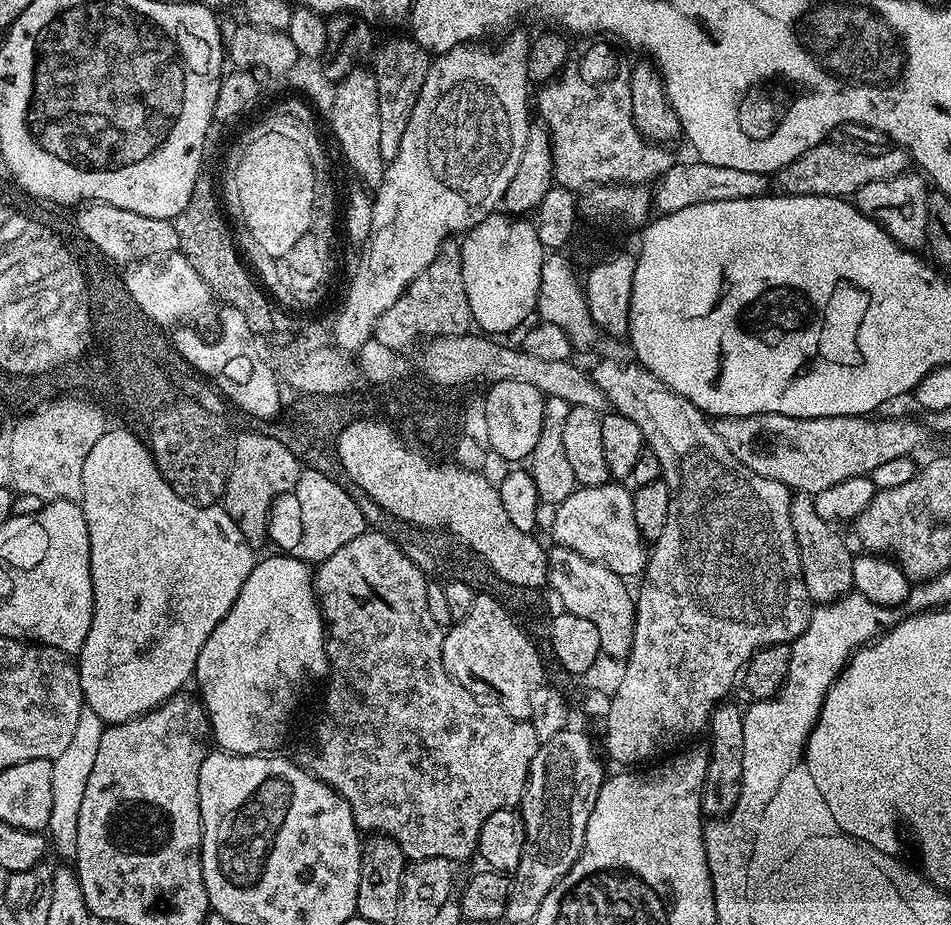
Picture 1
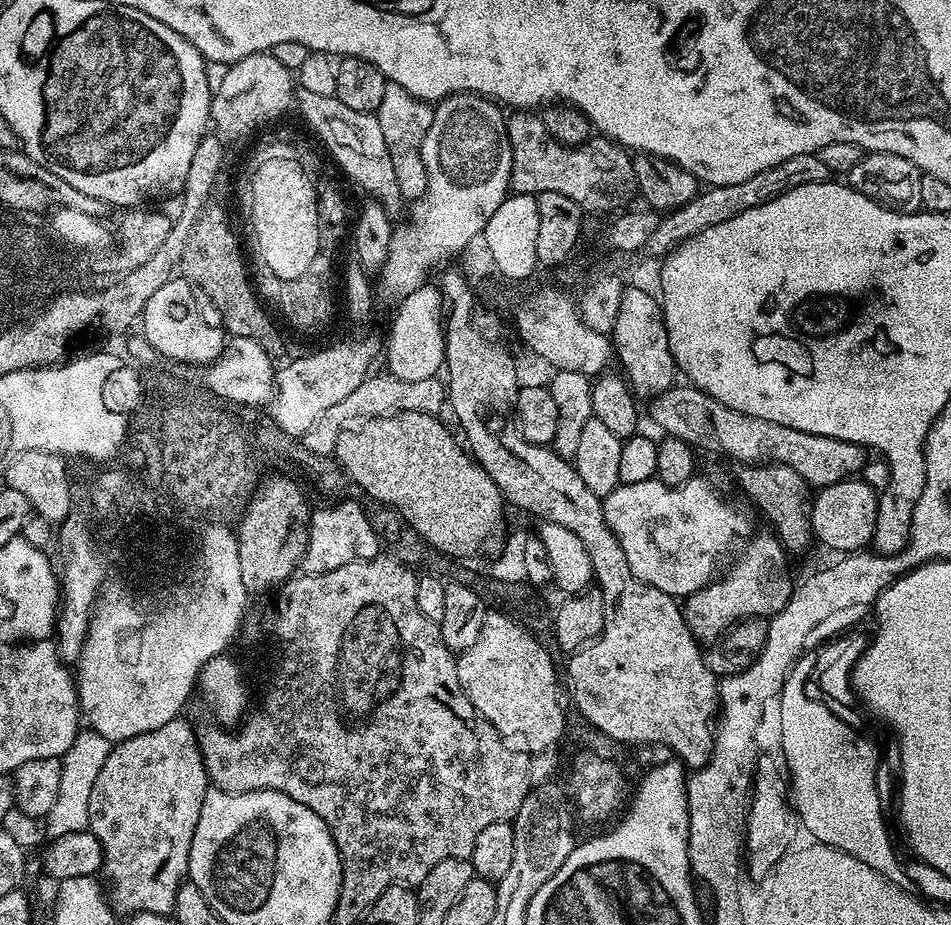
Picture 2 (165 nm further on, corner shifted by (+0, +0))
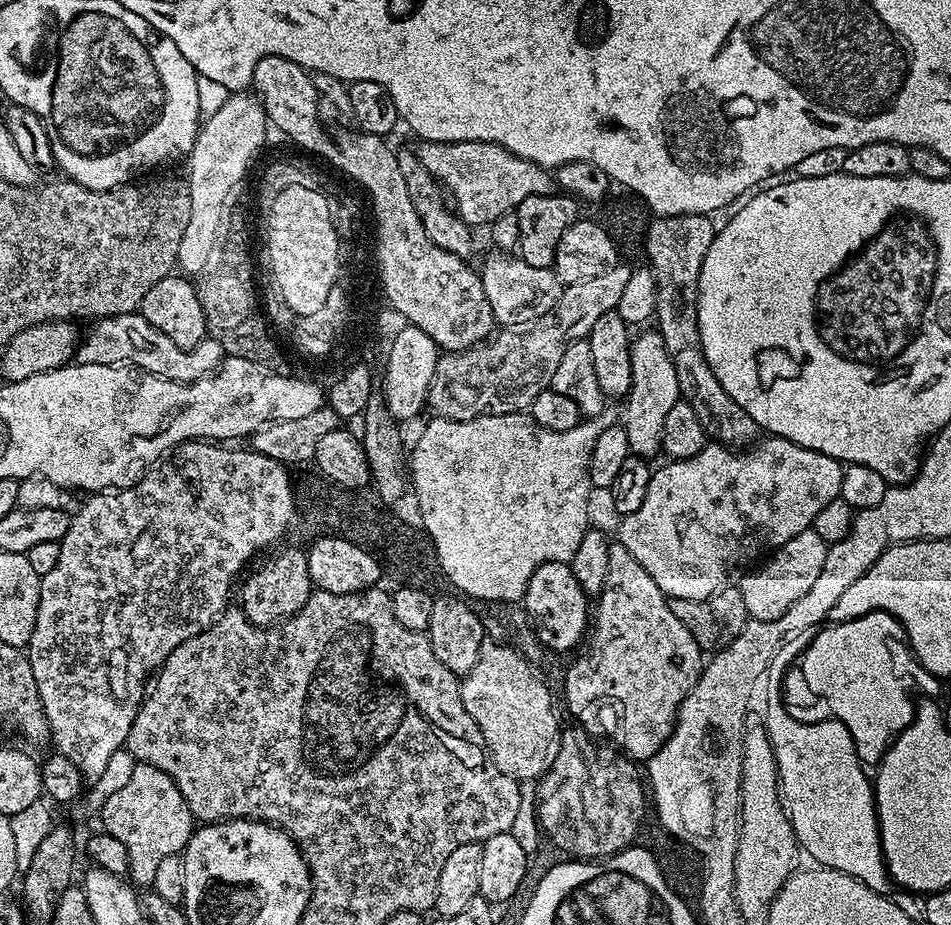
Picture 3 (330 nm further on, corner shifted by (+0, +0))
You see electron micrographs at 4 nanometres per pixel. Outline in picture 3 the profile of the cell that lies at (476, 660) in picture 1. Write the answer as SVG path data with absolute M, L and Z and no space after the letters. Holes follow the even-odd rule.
M489 638L482 644L473 668L460 680L462 706L474 718L492 763L518 782L539 781L558 755L562 723L556 717L551 690L548 684L537 683L536 676L525 667L522 653Z

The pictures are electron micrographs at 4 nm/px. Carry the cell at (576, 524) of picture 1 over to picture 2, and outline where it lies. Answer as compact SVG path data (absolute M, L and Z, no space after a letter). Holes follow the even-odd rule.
M697 474L691 480L675 486L663 484L655 478L633 484L620 483L602 500L606 526L614 530L614 538L618 538L618 546L622 546L622 554L626 554L626 562L634 578L677 598L690 597L712 583L717 575L716 567L719 566L720 559L731 550L732 543L740 539L743 541L749 535L747 514L742 509L735 508L702 476Z

